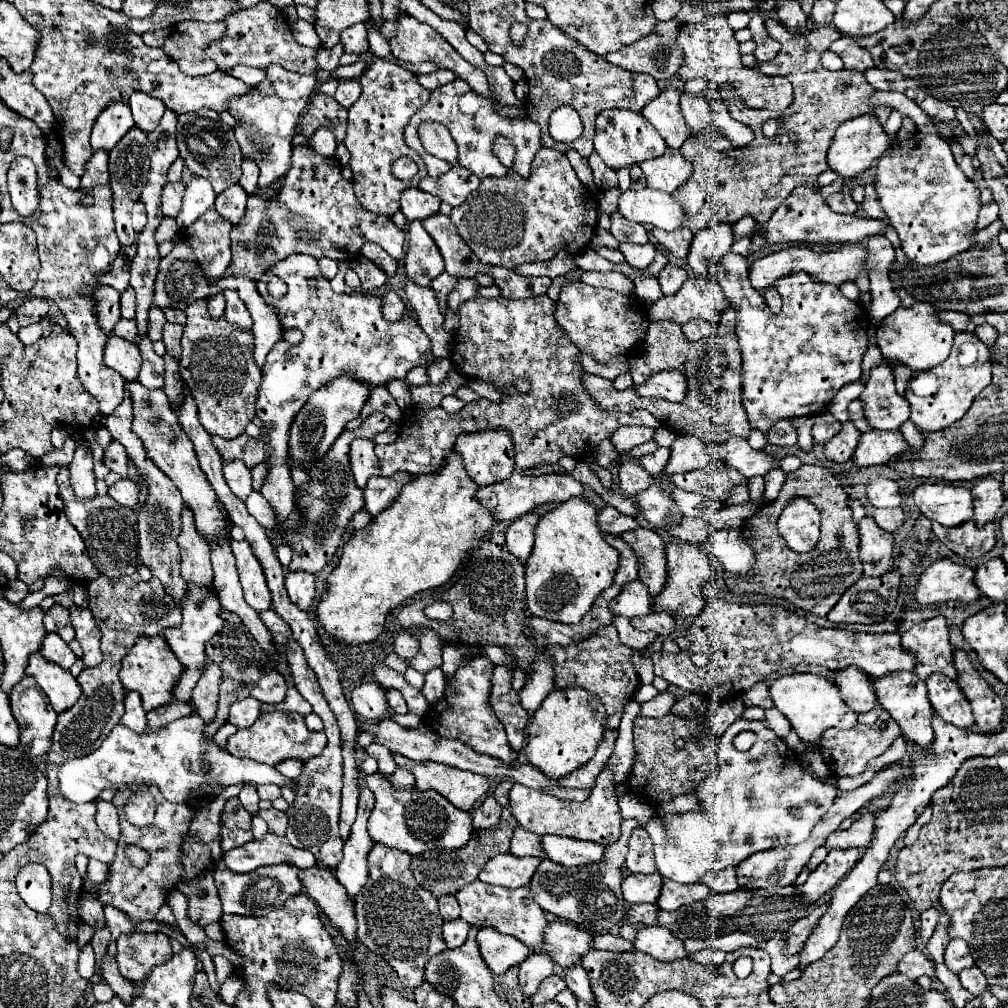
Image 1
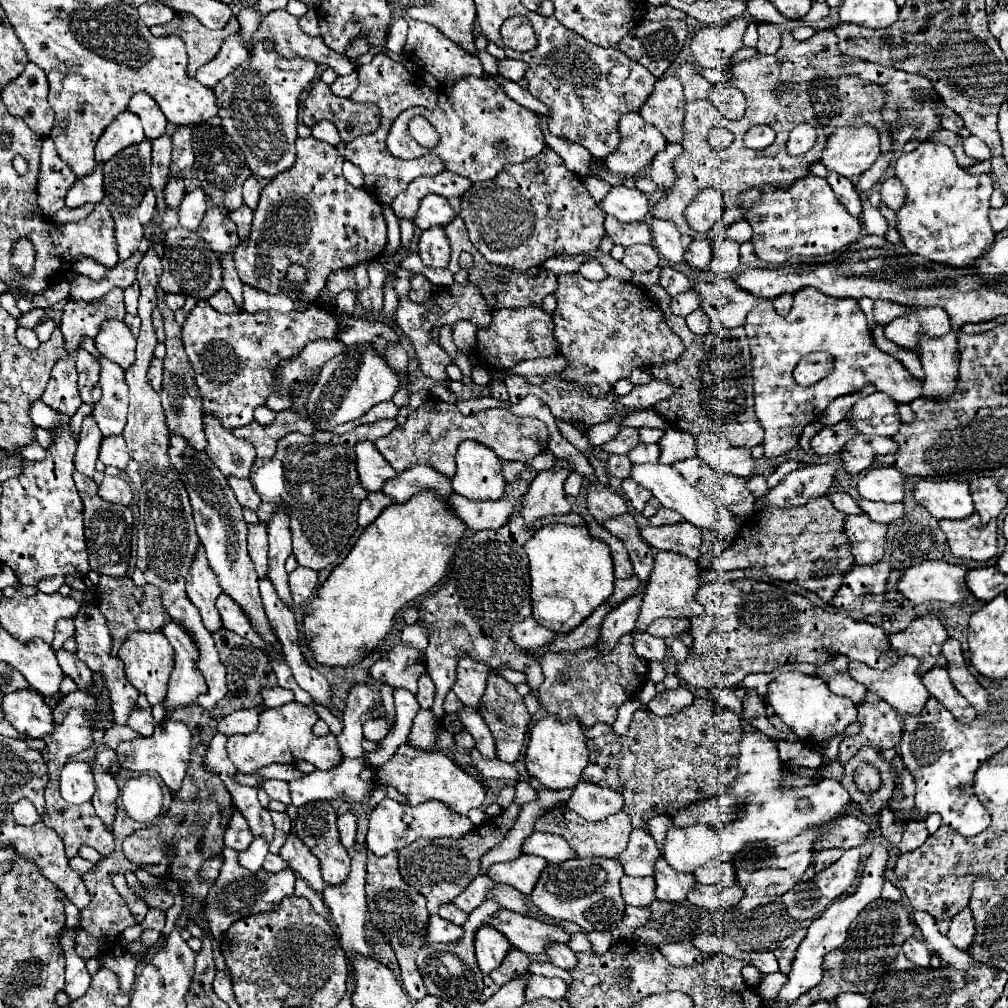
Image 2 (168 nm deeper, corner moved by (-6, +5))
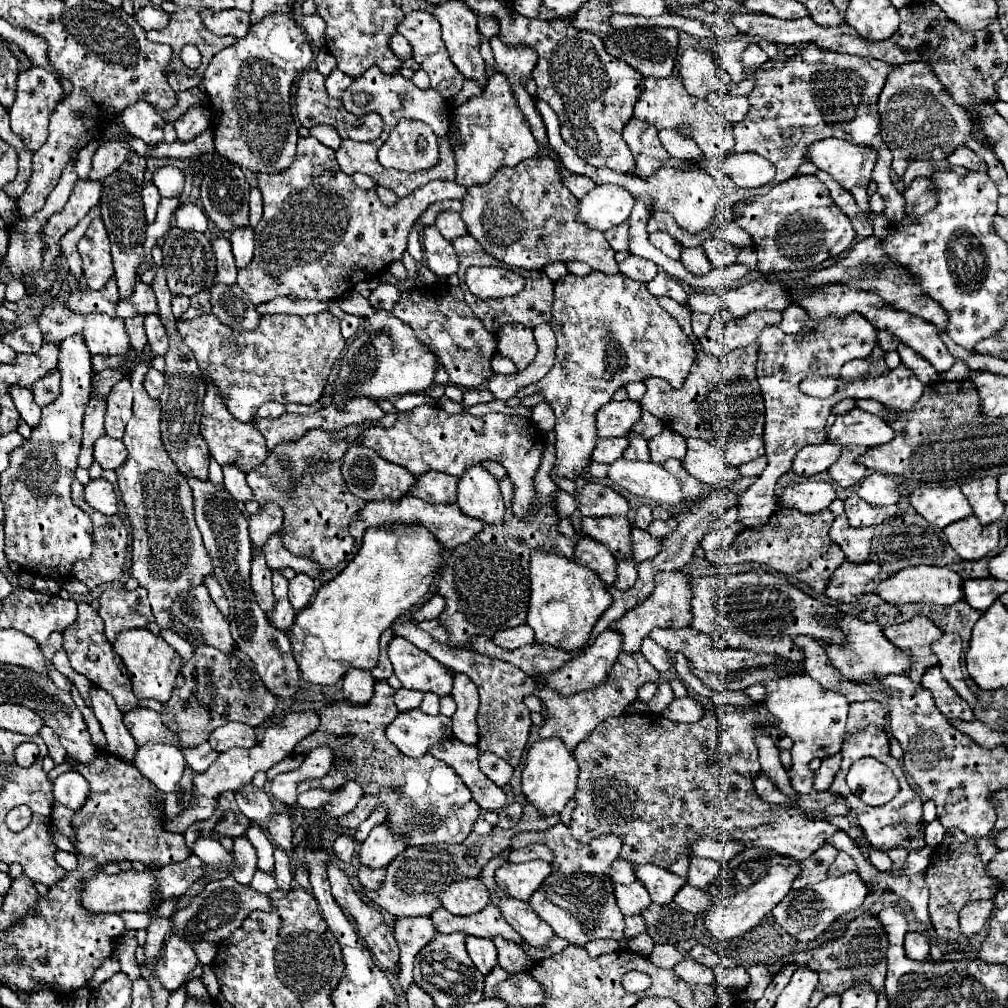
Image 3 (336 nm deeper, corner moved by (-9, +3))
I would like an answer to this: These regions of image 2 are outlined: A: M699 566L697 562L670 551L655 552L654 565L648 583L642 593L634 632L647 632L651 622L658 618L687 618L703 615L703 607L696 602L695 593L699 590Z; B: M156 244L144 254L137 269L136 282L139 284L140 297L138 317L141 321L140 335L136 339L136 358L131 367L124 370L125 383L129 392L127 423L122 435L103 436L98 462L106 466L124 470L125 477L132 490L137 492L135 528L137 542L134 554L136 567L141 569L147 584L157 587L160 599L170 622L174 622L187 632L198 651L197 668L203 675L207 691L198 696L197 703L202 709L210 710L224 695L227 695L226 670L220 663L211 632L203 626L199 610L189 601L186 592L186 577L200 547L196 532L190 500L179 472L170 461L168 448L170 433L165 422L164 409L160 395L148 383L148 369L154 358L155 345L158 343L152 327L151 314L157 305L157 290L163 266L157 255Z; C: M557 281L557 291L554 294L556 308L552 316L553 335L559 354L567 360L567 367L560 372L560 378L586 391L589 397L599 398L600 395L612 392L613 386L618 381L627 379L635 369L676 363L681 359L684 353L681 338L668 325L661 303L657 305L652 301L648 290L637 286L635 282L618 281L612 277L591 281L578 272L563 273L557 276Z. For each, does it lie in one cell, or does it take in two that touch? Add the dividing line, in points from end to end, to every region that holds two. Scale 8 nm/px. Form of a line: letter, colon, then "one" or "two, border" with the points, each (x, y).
A: one
B: two, border (122, 435), (129, 457), (124, 470)
C: one

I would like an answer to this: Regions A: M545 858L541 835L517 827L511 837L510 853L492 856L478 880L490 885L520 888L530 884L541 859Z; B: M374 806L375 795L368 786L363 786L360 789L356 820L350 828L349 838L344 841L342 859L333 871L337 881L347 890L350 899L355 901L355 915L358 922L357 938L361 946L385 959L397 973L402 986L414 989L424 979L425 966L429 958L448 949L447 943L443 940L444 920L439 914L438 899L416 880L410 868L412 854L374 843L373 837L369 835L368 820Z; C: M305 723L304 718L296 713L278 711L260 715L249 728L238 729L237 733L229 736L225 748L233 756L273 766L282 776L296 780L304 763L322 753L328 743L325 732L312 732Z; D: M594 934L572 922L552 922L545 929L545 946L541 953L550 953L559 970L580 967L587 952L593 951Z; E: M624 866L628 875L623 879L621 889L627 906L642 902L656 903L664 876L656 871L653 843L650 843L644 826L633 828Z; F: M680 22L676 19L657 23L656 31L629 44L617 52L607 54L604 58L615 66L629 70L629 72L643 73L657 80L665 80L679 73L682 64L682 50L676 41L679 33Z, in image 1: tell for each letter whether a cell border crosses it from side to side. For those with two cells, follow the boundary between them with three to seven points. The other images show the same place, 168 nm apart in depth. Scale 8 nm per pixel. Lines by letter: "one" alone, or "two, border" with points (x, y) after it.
A: two, border (509, 853), (520, 856), (534, 855), (540, 859)
B: two, border (374, 843), (366, 855), (367, 879), (354, 899)
C: two, border (304, 762), (298, 758), (288, 758), (282, 759), (273, 766)
D: one
E: two, border (655, 871), (650, 873), (627, 873)
F: one

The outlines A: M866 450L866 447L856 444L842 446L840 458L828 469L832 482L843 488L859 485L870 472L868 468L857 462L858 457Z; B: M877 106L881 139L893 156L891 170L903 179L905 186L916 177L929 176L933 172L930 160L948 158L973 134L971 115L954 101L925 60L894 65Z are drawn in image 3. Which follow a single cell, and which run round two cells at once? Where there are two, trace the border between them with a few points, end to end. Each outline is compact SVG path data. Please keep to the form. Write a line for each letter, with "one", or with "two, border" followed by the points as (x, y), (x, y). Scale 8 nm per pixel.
A: one
B: two, border (928, 161), (920, 158), (912, 159), (907, 164), (902, 177)

